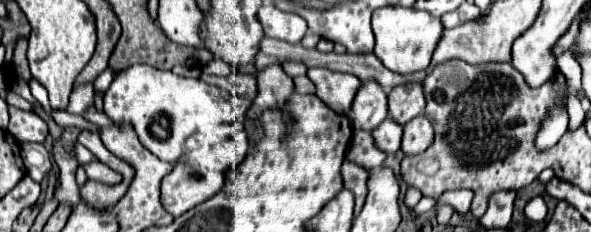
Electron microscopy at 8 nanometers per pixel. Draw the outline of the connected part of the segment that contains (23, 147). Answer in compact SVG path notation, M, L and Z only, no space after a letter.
M23 143L20 145L20 155L27 168L27 174L37 183L42 181L45 174L49 172L49 168L53 166L51 154L43 144Z

